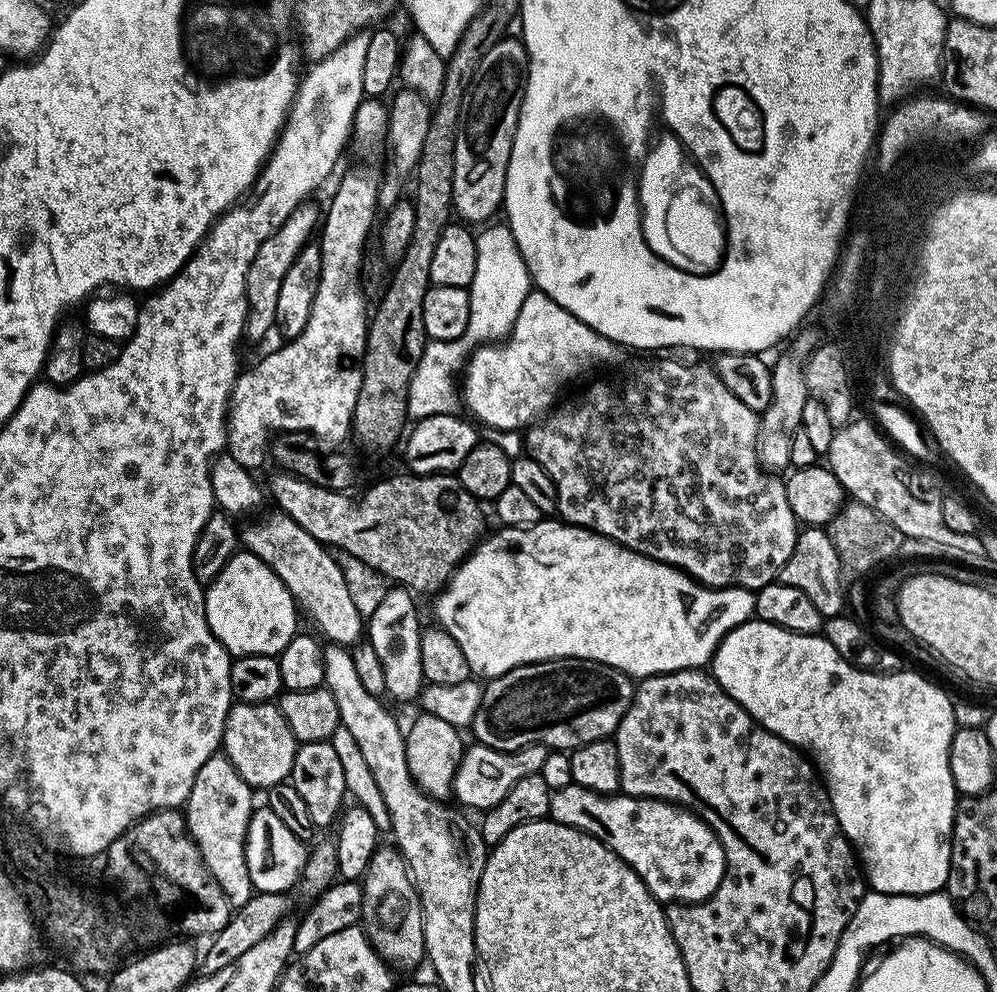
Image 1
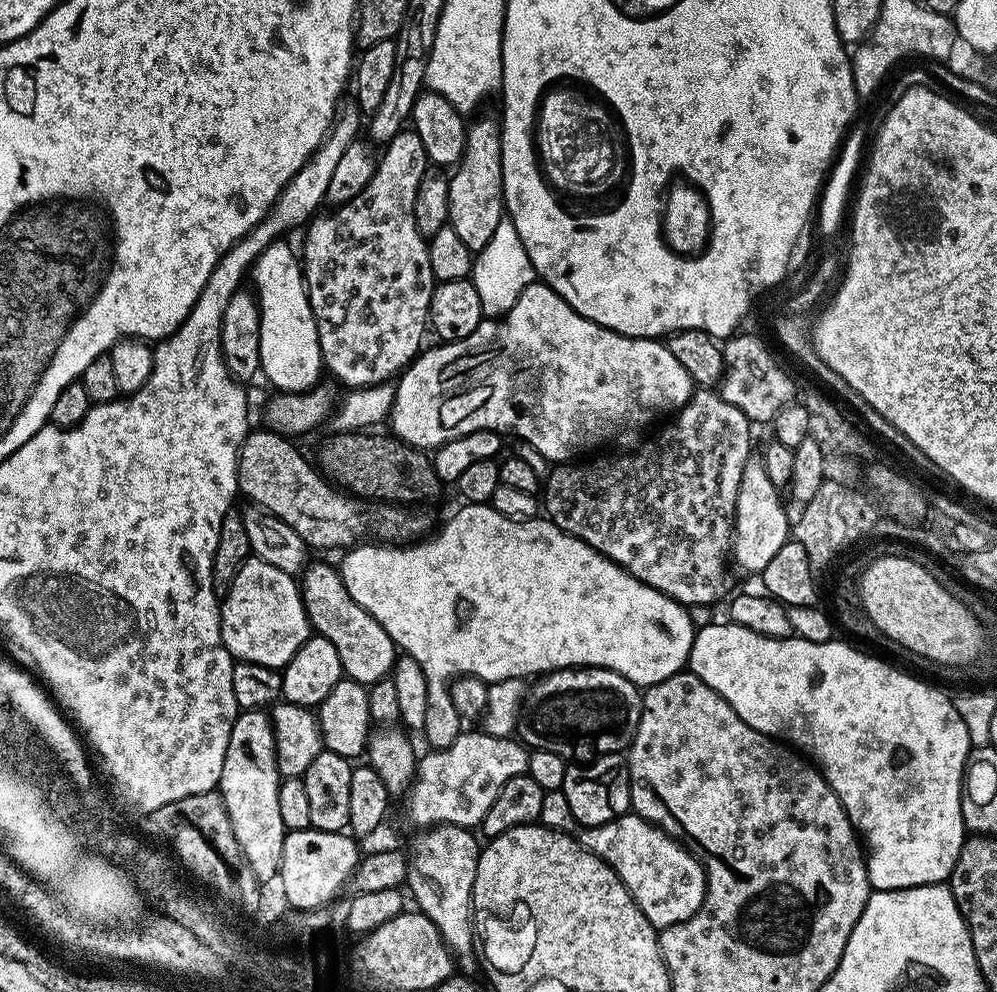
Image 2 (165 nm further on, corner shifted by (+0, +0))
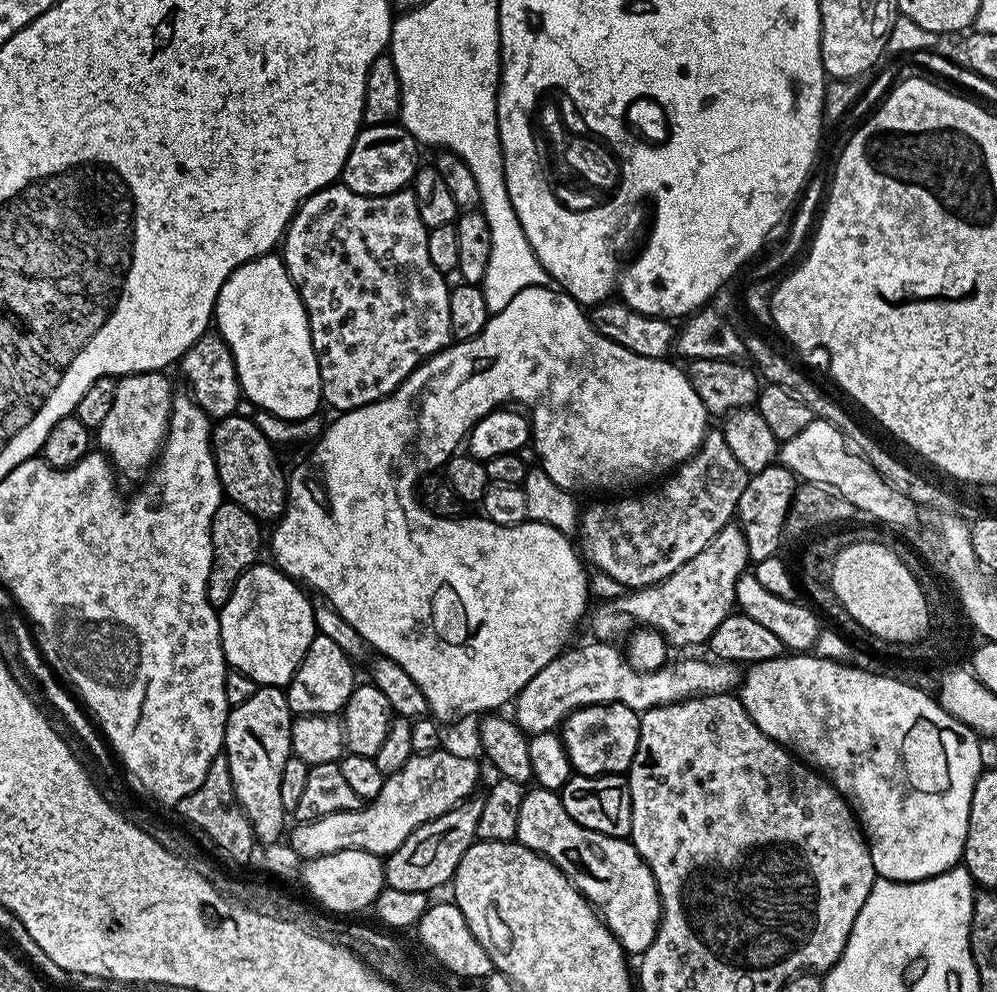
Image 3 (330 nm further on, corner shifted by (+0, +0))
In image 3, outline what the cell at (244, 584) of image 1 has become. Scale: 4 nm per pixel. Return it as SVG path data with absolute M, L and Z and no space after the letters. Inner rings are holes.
M257 562L248 568L238 578L234 594L218 609L220 641L229 669L246 674L257 686L284 688L318 633L309 593L292 577L268 564Z

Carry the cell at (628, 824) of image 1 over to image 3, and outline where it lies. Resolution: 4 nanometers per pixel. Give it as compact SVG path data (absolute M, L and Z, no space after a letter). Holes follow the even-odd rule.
M532 786L522 798L516 840L554 862L570 878L588 903L615 934L625 953L642 954L654 942L660 925L660 895L654 874L638 854L631 839L607 836L576 824L562 806L559 795L548 788Z

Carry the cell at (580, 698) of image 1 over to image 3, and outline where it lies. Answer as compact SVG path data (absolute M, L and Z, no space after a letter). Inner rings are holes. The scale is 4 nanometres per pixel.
M595 704L574 710L565 716L558 735L572 764L573 773L582 776L624 774L632 767L638 750L640 716L630 706L621 704Z

